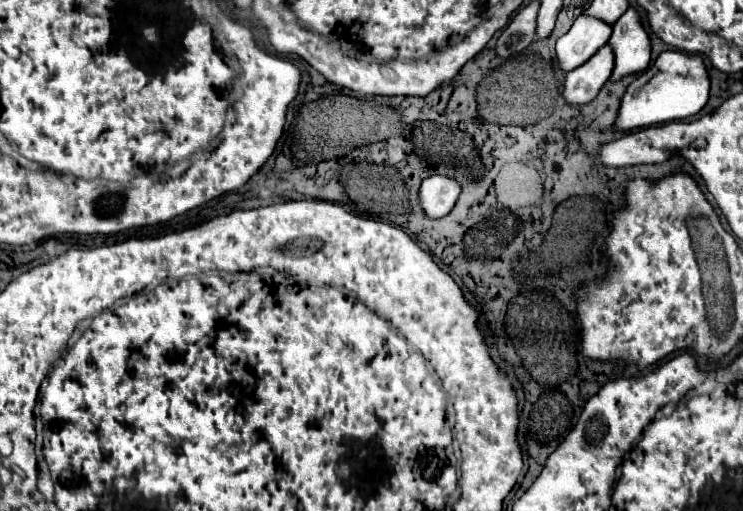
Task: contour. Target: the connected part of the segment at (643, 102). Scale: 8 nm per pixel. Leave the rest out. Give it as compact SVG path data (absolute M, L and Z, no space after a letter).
M677 50L661 52L659 58L641 72L629 86L619 106L619 114L613 122L615 132L629 132L635 128L647 128L653 124L685 120L695 116L709 98L709 76L705 72L703 60L699 56L691 56Z

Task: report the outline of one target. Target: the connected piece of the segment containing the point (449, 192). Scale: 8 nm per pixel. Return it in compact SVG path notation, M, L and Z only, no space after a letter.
M429 176L419 186L419 204L425 216L443 218L459 198L459 184L445 176Z

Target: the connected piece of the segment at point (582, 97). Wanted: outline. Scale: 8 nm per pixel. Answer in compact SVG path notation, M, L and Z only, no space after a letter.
M603 46L583 66L571 70L563 82L563 100L571 106L593 102L613 70L613 54L609 46Z

